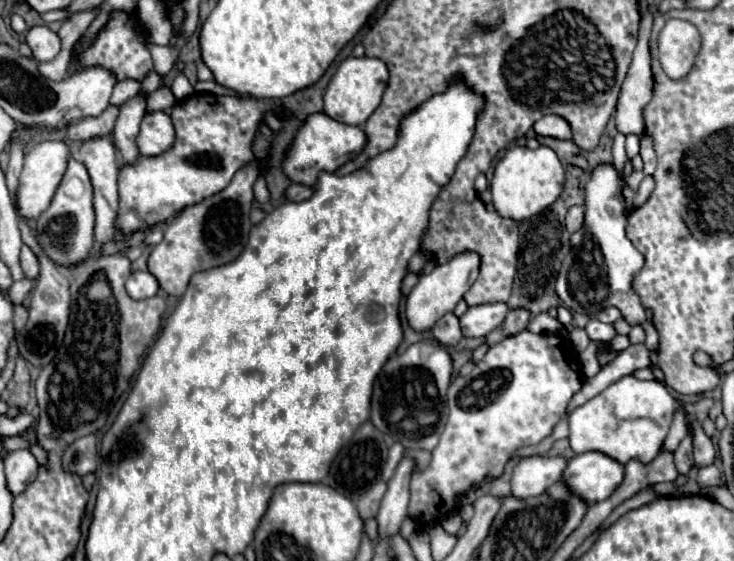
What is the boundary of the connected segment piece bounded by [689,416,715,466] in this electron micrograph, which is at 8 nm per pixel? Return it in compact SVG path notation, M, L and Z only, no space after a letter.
M689 416L689 430L693 432L693 448L695 448L695 462L697 466L709 466L715 460L715 446L711 438L703 432L701 424Z

